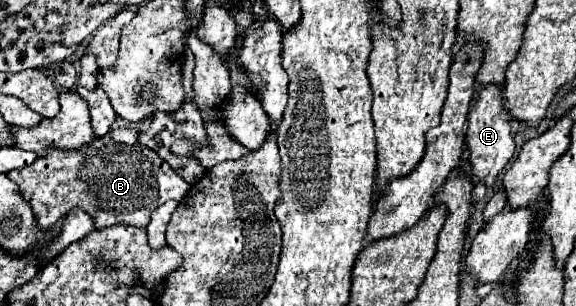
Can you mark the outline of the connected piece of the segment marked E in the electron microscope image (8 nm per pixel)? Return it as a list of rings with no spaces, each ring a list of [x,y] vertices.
[[[486,87],[480,91],[480,95],[476,97],[470,115],[468,115],[468,149],[470,149],[470,163],[474,169],[474,175],[486,183],[488,187],[492,187],[498,179],[498,175],[504,171],[504,167],[510,163],[512,155],[514,155],[514,139],[510,133],[510,125],[508,125],[508,113],[502,105],[502,93],[498,87]]]

